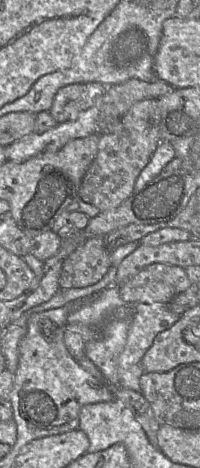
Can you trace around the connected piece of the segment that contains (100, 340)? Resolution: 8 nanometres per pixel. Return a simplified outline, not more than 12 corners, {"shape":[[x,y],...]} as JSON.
{"shape":[[118,286],[71,303],[92,328],[88,357],[108,386],[141,392],[142,359],[179,320],[167,304],[127,305]]}

